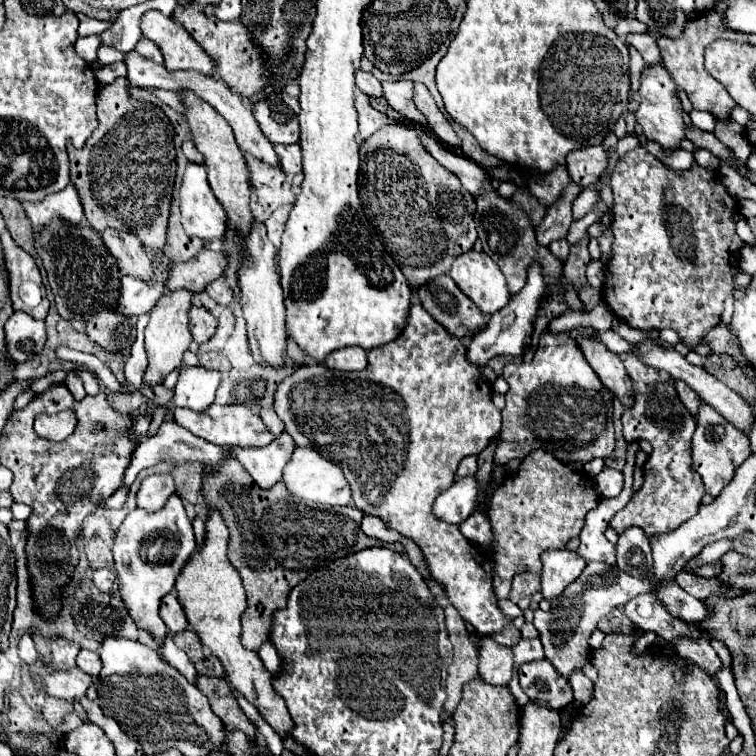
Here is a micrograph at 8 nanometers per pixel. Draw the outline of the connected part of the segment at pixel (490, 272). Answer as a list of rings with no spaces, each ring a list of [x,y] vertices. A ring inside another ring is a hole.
[[[483,251],[459,255],[451,265],[449,277],[485,315],[501,311],[511,299],[505,277]]]

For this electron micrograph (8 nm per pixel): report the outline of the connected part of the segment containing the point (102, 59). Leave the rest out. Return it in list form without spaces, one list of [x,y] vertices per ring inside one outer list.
[[[101,43],[97,49],[97,61],[103,65],[107,65],[109,61],[123,61],[123,53],[117,51],[115,47],[107,47]]]

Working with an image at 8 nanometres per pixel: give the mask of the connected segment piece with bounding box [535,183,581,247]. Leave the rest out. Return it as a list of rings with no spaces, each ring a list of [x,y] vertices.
[[[569,183],[569,191],[565,191],[565,195],[561,197],[561,203],[555,203],[551,209],[547,209],[547,215],[543,217],[541,225],[535,229],[537,243],[539,245],[549,247],[553,241],[567,237],[569,225],[573,223],[571,201],[579,193],[581,193],[581,189],[579,187],[573,187],[573,183]]]

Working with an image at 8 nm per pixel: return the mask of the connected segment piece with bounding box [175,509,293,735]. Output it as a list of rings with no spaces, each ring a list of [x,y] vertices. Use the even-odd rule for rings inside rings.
[[[215,509],[205,521],[203,547],[189,557],[189,561],[183,565],[181,573],[175,579],[177,599],[187,615],[189,627],[197,631],[201,643],[221,661],[227,681],[237,691],[241,691],[249,703],[253,703],[259,709],[265,721],[279,735],[283,735],[293,729],[289,713],[285,711],[285,701],[273,691],[271,673],[263,667],[259,655],[255,651],[245,649],[239,639],[239,613],[247,603],[245,603],[245,589],[241,585],[241,577],[227,559],[227,543],[229,543],[229,531],[223,523],[221,513]]]

